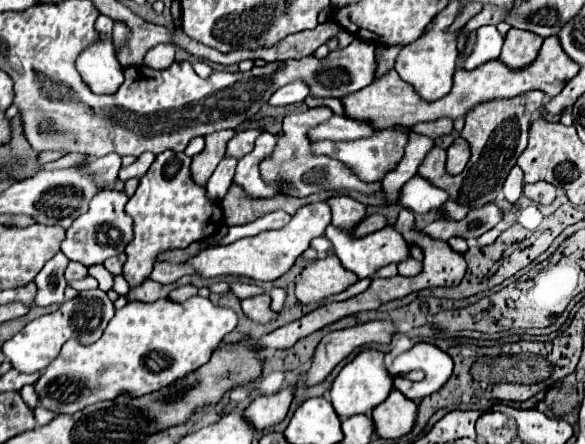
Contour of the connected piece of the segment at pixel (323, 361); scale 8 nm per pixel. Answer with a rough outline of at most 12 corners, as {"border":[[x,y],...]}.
{"border":[[369,321],[325,335],[307,371],[321,383],[355,351],[391,343],[397,325]]}

